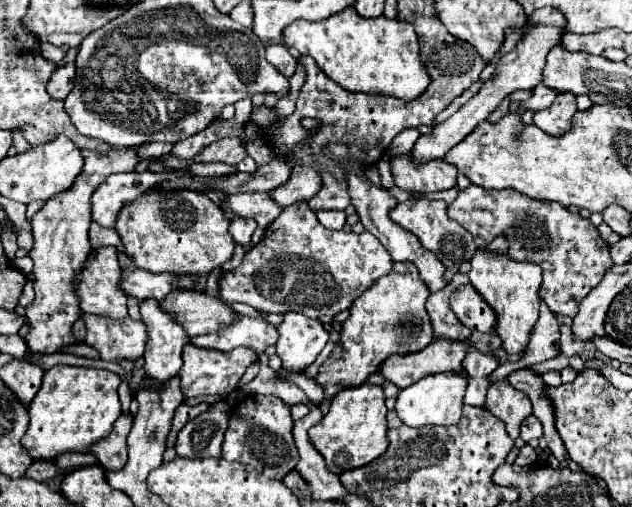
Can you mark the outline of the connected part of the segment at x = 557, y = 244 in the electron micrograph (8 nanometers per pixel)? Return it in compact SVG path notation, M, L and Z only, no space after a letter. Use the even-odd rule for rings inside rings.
M470 185L458 193L452 205L448 205L448 215L472 233L478 247L488 245L494 237L504 233L510 241L508 255L512 259L540 263L544 277L540 297L558 315L574 317L582 299L614 265L610 259L610 247L588 219L570 213L560 203L532 199L516 189L488 191Z

